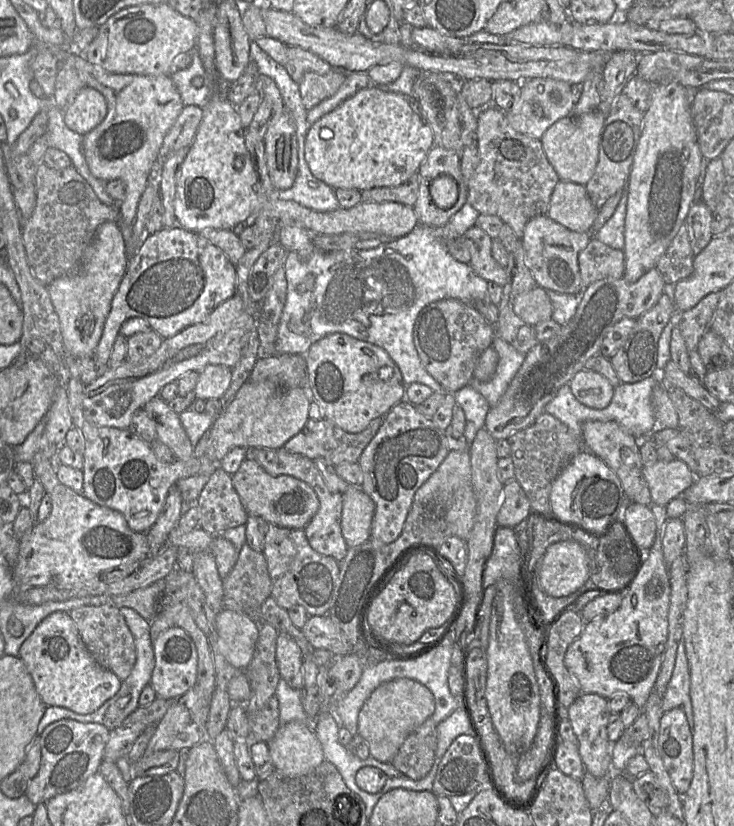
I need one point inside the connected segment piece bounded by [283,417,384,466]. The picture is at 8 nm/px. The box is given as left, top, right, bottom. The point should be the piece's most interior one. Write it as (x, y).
(319, 438)

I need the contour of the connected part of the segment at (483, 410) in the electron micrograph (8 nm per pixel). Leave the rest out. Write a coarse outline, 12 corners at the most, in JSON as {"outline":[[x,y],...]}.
{"outline":[[470,384],[453,395],[465,414],[471,446],[485,427],[490,405]]}

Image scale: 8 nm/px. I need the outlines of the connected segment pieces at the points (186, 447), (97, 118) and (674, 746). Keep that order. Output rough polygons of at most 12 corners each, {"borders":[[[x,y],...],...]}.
{"borders":[[[155,397],[143,409],[155,424],[156,440],[177,459],[194,447],[179,414]],[[86,85],[63,110],[84,136],[104,120],[103,94]],[[682,709],[663,713],[658,752],[682,797],[693,776]]]}

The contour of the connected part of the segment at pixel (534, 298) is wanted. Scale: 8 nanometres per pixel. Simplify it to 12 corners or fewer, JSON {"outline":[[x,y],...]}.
{"outline":[[536,286],[515,298],[514,312],[534,326],[552,319],[546,290]]}

